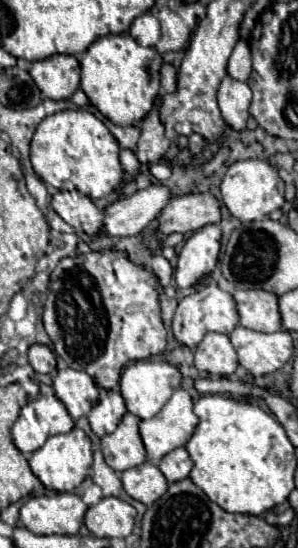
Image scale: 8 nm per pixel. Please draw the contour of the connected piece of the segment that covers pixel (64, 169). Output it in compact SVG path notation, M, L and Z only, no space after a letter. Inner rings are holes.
M63 110L47 116L31 140L35 174L57 190L79 190L91 200L109 196L123 180L119 142L107 126L87 110Z

